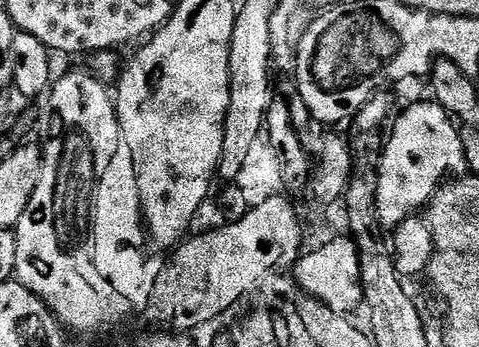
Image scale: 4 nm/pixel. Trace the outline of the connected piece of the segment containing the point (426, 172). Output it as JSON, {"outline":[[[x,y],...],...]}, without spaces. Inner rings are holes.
{"outline":[[[437,101],[414,103],[389,128],[384,139],[382,160],[378,163],[378,184],[376,185],[376,209],[378,221],[383,228],[395,229],[410,216],[417,216],[433,199],[438,188],[443,186],[449,171],[463,166],[462,132],[459,124],[447,113]]]}

